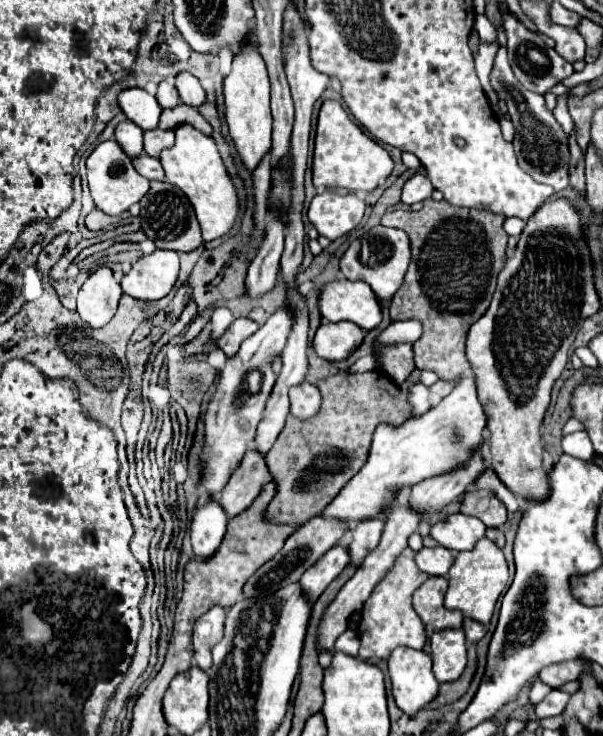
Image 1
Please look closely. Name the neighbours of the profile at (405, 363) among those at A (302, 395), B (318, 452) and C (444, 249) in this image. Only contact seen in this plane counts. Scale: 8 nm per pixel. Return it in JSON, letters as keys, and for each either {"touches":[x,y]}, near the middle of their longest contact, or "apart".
{"A":"apart","B":{"touches":[391,379]},"C":{"touches":[412,356]}}

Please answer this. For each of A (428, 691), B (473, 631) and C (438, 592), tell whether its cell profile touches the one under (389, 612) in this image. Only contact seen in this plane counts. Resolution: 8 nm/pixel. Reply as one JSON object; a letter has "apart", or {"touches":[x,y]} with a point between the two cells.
{"A":{"touches":[403,646]},"B":"apart","C":{"touches":[412,604]}}

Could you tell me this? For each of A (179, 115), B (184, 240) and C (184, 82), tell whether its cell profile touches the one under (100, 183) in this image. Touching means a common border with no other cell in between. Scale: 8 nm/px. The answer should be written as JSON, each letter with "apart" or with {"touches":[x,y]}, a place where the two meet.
{"A":"apart","B":{"touches":[146,192]},"C":"apart"}

